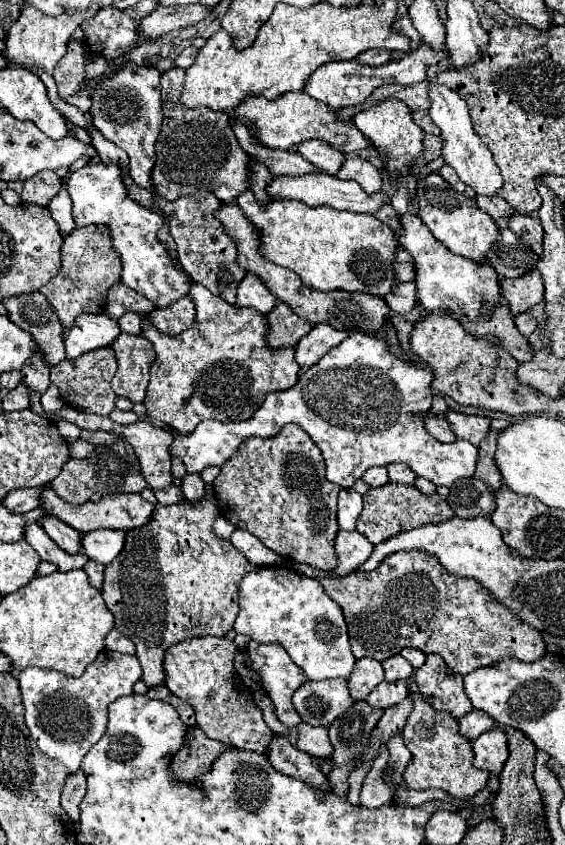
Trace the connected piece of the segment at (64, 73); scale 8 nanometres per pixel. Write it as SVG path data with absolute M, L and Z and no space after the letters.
M71 40L65 58L61 58L57 70L53 72L61 98L69 98L81 90L85 82L85 62L87 62L85 44L79 40Z

